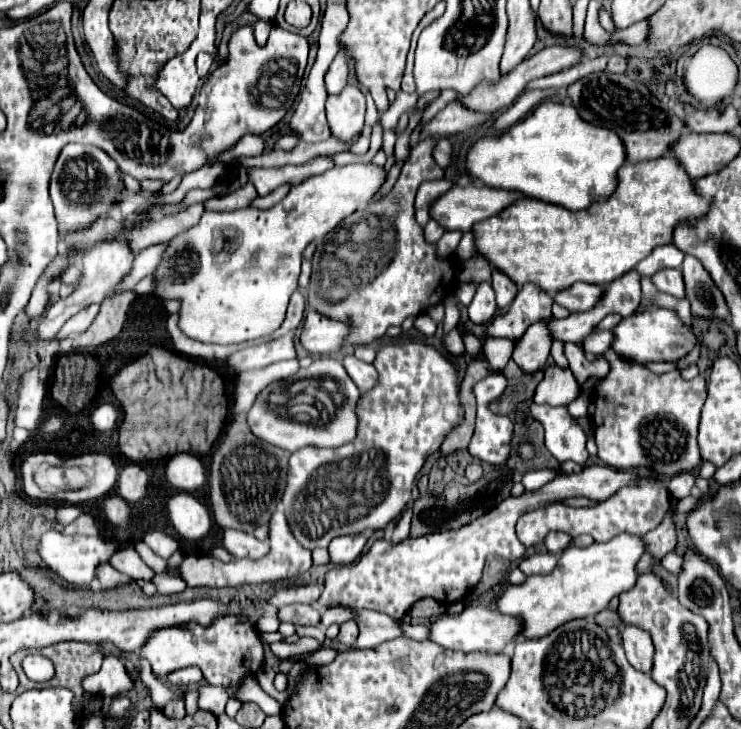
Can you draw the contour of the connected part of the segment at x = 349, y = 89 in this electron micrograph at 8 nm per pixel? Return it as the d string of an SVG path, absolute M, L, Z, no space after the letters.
M345 86L339 94L329 94L325 104L327 120L331 126L331 134L343 142L349 142L355 134L361 134L363 120L365 120L365 96L357 86Z

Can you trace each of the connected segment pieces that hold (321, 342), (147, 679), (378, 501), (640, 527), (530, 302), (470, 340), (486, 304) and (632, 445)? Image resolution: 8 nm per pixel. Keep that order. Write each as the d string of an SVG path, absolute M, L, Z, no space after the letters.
M315 310L307 312L301 332L301 344L313 356L331 356L343 350L343 342L351 334L351 326L341 320L327 318Z
M141 660L141 680L145 682L145 686L151 690L151 698L153 698L153 706L163 708L171 698L175 698L175 694L181 694L183 690L177 690L173 686L167 686L163 680L159 680L153 672L151 666Z
M399 342L379 348L373 366L379 372L379 384L363 394L359 402L357 438L339 448L307 446L291 454L291 476L283 494L285 514L295 538L307 548L327 548L335 536L379 530L395 520L411 500L411 488L417 472L429 454L435 454L445 436L463 420L459 388L453 364L435 348L421 342Z
M657 476L637 478L637 484L623 486L611 498L601 500L589 508L569 508L561 502L555 502L555 504L549 504L547 508L527 512L517 522L517 536L519 540L523 540L527 548L543 542L549 532L565 532L573 538L579 534L589 534L593 536L595 542L611 540L619 532L635 532L639 536L645 536L649 530L661 524L663 516L669 510L669 504L671 504L671 494L663 480L659 480Z
M523 284L511 302L509 310L497 316L487 330L487 336L503 336L519 340L525 330L543 318L551 318L551 294L543 292L535 284Z
M463 332L463 342L465 342L466 353L477 355L482 351L481 340L473 336L473 332Z
M481 282L477 286L477 294L475 294L473 302L469 304L469 318L475 324L485 324L493 318L495 312L497 312L495 292L493 292L489 282Z
M607 350L605 356L611 370L593 394L597 456L613 468L649 468L669 478L697 468L703 462L697 446L699 412L707 396L703 376L683 380L679 370L653 374L645 366L625 360L613 350Z

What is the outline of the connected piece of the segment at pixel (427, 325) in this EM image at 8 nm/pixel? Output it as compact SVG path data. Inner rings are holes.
M427 313L418 315L414 321L414 327L426 337L431 337L437 330L437 324Z

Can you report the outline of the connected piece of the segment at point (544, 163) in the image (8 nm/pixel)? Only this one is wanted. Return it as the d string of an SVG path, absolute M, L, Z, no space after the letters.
M557 102L539 104L539 108L535 108L525 120L517 122L503 134L477 140L467 154L467 170L475 178L483 180L487 186L503 190L519 190L529 198L559 204L569 210L583 210L595 202L607 200L619 184L617 172L625 162L627 162L625 144L613 130L589 124L581 120L579 112L573 106Z

